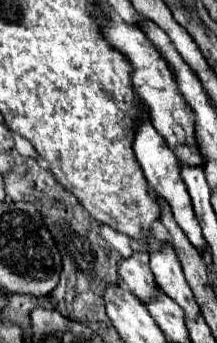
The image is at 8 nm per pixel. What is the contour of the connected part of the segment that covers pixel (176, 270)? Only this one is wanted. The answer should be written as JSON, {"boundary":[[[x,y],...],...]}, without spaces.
{"boundary":[[[167,243],[161,245],[159,251],[151,251],[151,271],[155,275],[155,281],[159,289],[169,295],[183,311],[187,319],[199,317],[199,305],[193,297],[191,287],[185,281],[181,263],[175,255],[175,249]]]}

